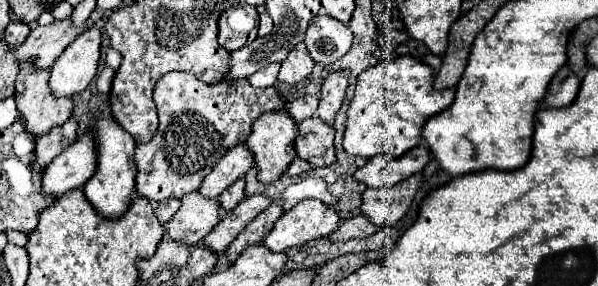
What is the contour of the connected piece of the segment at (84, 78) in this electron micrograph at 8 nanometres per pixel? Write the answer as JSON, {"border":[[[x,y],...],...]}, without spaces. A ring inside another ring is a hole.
{"border":[[[87,28],[81,32],[55,60],[51,68],[49,88],[55,98],[73,98],[83,92],[97,74],[101,48],[99,28]]]}

